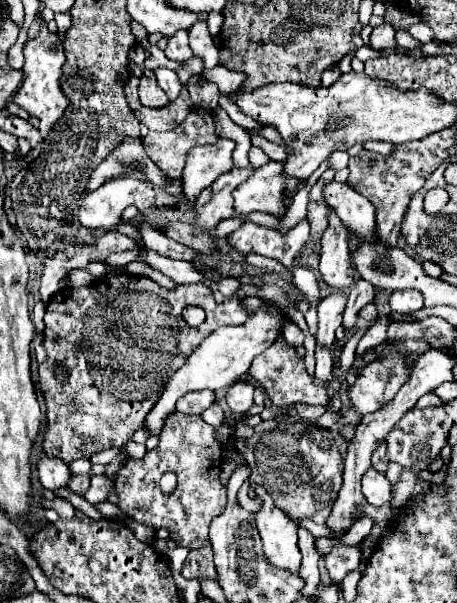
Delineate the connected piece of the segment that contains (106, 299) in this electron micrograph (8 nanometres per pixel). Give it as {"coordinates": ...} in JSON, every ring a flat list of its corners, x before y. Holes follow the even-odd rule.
{"coordinates":[[139,275,133,277,137,277,135,291,121,285,117,295,107,295,99,291,99,285,105,281,99,281,81,289,67,287,55,293,55,297,51,297,51,301,47,303,45,313,47,361,39,365,39,383,47,401,47,429,43,431,43,447,47,457,71,463,77,459,89,459,93,453,99,453,103,449,125,445,133,437,133,433,141,429,145,415,161,397,167,381,179,367,183,367,183,363,197,349,197,345,217,327,247,321,247,317,251,315,243,305,243,297,239,299,233,297,225,299,223,303,215,303,211,289,205,287,203,283,183,287,183,291,173,291,157,285,149,277],[85,301,93,301,93,305,85,309],[189,305,205,307,207,319,197,329,191,329,181,315,183,309],[59,369,67,369,67,381,55,379,55,373]]}

